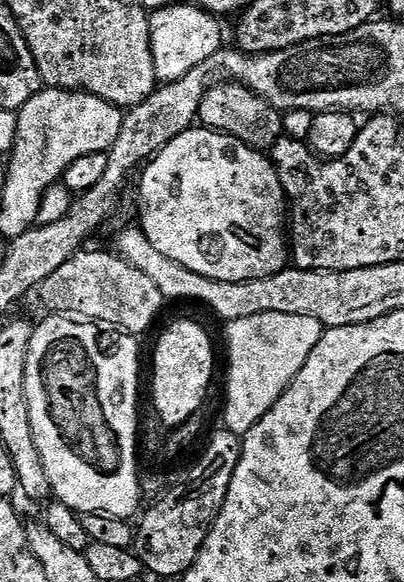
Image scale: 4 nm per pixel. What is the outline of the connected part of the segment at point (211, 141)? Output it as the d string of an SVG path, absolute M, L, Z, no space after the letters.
M193 126L185 134L173 138L173 142L165 145L158 154L152 156L149 163L142 169L143 177L139 180L139 200L137 208L143 212L141 227L149 242L165 254L165 258L173 258L173 262L181 262L185 270L193 270L205 278L213 278L221 282L245 282L257 278L269 278L277 274L289 264L289 228L285 223L285 197L283 187L279 181L279 175L274 164L260 149L251 148L245 142L241 142L236 136L227 136L223 132L214 132L212 128Z

